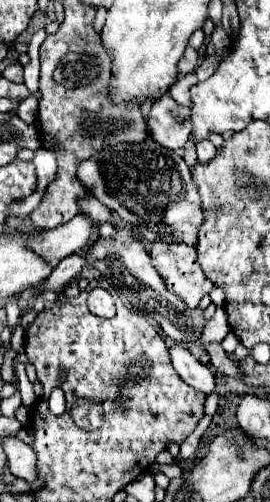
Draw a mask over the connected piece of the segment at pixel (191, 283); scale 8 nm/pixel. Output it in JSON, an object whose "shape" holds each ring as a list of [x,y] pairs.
{"shape":[[[153,241],[151,245],[151,261],[153,267],[159,271],[161,279],[173,291],[189,309],[199,305],[199,297],[209,295],[213,289],[213,283],[205,277],[199,261],[197,261],[197,251],[185,243],[163,243],[163,241]]]}

